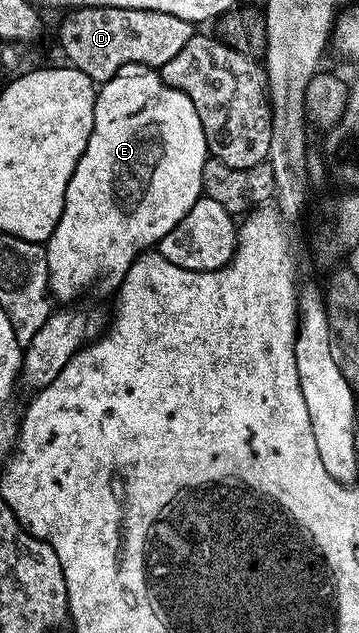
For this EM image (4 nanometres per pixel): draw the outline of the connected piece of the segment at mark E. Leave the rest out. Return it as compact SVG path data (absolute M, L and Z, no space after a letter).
M138 68L133 72L118 74L116 77L108 79L107 82L101 83L94 95L94 123L92 124L92 132L88 136L86 151L80 156L80 160L72 172L72 180L68 180L66 199L64 200L64 208L62 209L60 220L56 224L52 236L44 244L46 247L46 263L50 273L51 295L57 301L58 298L62 301L59 303L74 304L77 303L74 301L93 282L121 283L130 265L141 254L145 254L147 250L157 247L158 241L164 236L168 236L168 232L172 232L172 228L176 228L176 224L180 224L180 220L184 220L184 216L188 216L188 212L192 212L192 204L196 204L196 200L203 197L201 177L207 159L208 151L206 148L206 137L204 136L204 124L200 124L200 112L196 112L196 104L192 104L192 100L184 92L180 92L167 84L162 79L161 73L155 72L150 68Z

